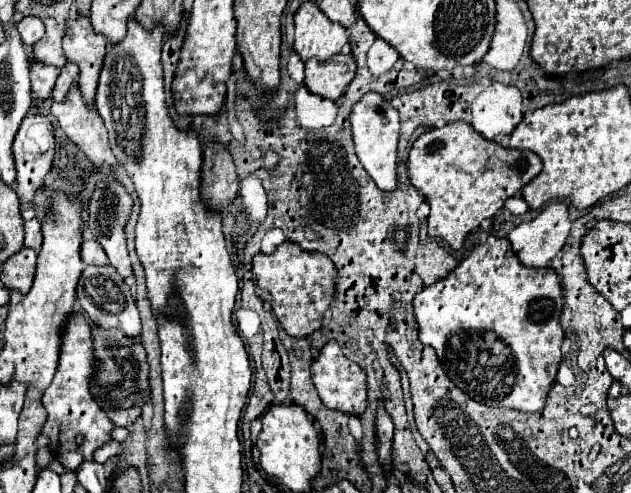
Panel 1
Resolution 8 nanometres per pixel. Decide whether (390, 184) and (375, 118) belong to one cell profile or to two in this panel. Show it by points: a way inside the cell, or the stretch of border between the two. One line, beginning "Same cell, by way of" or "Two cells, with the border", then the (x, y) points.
Same cell, by way of (388, 168), (381, 149)

